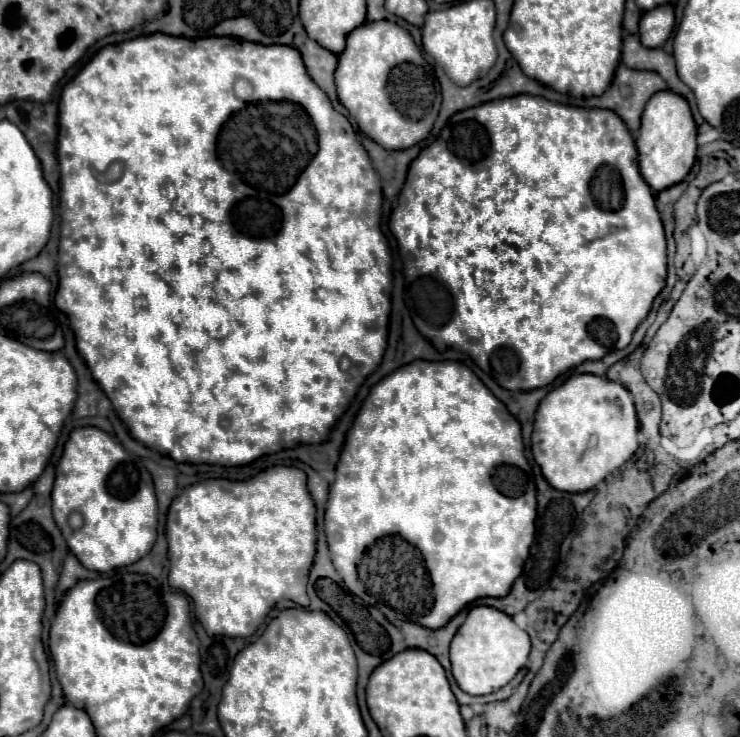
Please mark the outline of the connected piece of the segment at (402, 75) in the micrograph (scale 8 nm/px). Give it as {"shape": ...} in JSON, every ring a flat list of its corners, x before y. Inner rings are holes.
{"shape":[[365,22,347,38,335,84,341,104,359,128,387,150,411,148,425,140,439,114,439,82,413,36,395,22]]}

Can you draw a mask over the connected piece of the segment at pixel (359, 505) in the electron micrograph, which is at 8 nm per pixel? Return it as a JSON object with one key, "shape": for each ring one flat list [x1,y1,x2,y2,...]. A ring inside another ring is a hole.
{"shape":[[415,360,407,366,401,366,393,374,389,374,383,382,379,382,363,402,349,434,345,440,345,448,341,452,335,482,329,490,327,510,325,510,325,534,329,544,329,554,337,574,341,576,347,590,363,598,369,606,381,610,387,618,415,622,423,628,443,628,463,606,475,602,477,598,503,598,509,594,513,582,521,574,525,560,529,556,529,548,535,538,535,518,537,518,537,500,535,500,535,484,533,472,525,458,521,426,513,418,513,414,505,408,501,400,497,400,491,390,463,364,459,362,425,362]]}

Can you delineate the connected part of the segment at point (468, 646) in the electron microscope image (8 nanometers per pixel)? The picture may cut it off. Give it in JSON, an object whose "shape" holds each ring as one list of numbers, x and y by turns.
{"shape":[[475,606,469,610,463,626,451,642,451,666,453,678,459,688,471,696,491,694,503,688,515,678,515,674,527,664,531,652,531,640,525,630,521,630,511,616,499,612,491,606]]}

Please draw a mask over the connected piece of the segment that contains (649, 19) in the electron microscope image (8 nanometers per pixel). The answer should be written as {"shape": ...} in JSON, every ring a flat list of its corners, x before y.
{"shape":[[663,4,645,12,639,22,639,36,643,46,647,48,663,46,665,40,671,36,673,26,675,26,675,12,671,4]]}

